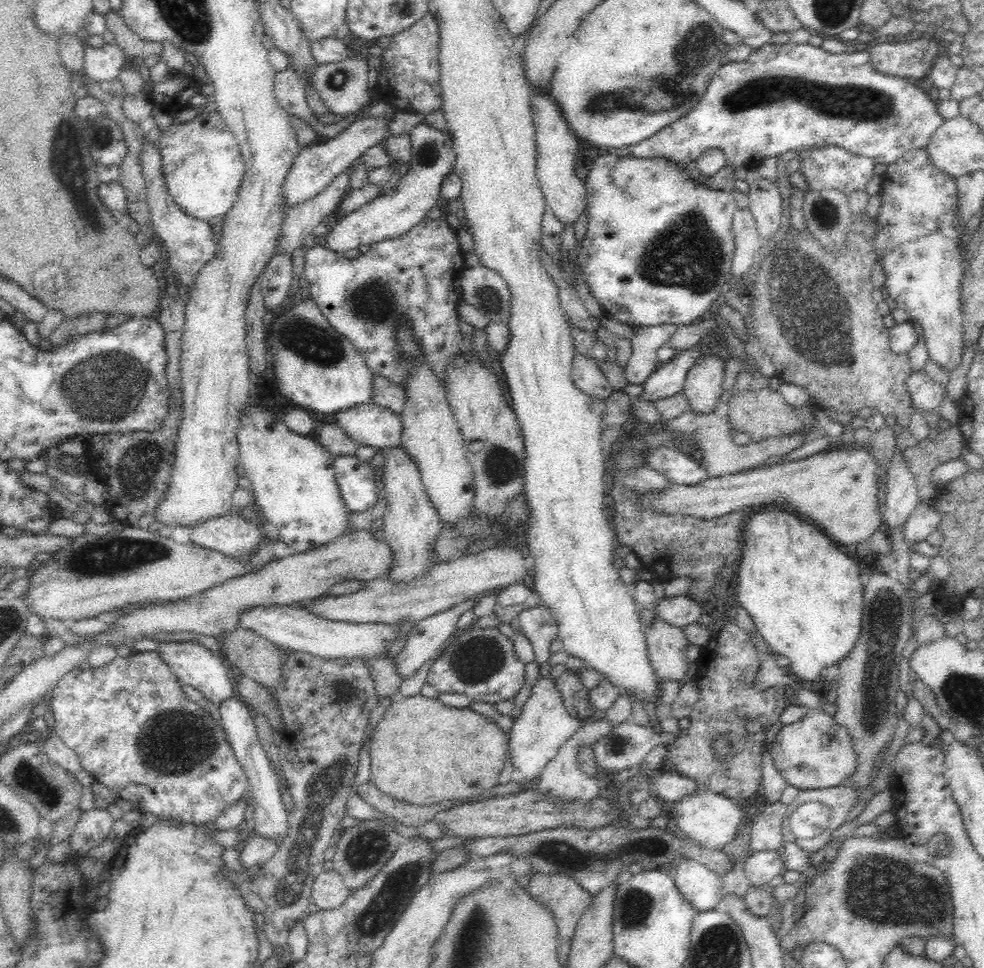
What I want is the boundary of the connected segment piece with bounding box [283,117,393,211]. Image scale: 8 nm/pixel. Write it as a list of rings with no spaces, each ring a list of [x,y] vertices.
[[[357,118],[347,128],[339,132],[333,138],[325,138],[310,145],[300,146],[300,150],[284,179],[283,184],[283,208],[292,210],[296,204],[306,202],[308,198],[314,198],[318,192],[326,188],[331,180],[340,172],[344,172],[352,162],[374,145],[379,145],[386,140],[389,133],[389,124],[393,118]]]

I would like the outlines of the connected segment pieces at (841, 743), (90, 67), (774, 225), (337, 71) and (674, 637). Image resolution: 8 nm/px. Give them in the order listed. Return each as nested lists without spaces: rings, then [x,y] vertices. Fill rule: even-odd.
[[[821,706],[808,708],[806,715],[781,727],[770,746],[774,766],[788,785],[804,789],[826,789],[843,785],[858,768],[858,755],[852,749],[852,738]]]
[[[114,42],[104,43],[100,48],[86,46],[83,73],[94,82],[107,85],[109,81],[118,79],[120,71],[128,66],[129,61]]]
[[[759,177],[749,185],[747,192],[757,231],[762,241],[770,242],[780,228],[782,197],[776,182]]]
[[[356,49],[346,60],[320,64],[313,77],[318,96],[329,112],[346,115],[356,112],[369,99],[368,63],[360,59]]]
[[[654,616],[644,633],[648,656],[660,682],[679,680],[684,685],[694,680],[686,675],[691,662],[686,657],[689,642],[682,627],[668,624]]]

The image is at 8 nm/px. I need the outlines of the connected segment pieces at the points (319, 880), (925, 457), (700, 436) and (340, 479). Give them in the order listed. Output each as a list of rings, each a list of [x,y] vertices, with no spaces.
[[[334,869],[324,871],[314,880],[312,886],[311,908],[332,910],[344,904],[350,890],[344,885],[340,874]]]
[[[952,424],[948,429],[940,430],[935,439],[926,439],[922,444],[906,449],[903,458],[910,464],[920,502],[931,504],[938,494],[939,490],[931,485],[932,469],[948,460],[958,459],[965,446],[959,426]]]
[[[719,404],[710,414],[695,414],[694,412],[682,414],[680,417],[664,421],[664,429],[695,440],[698,450],[703,452],[703,467],[710,478],[736,474],[760,466],[764,466],[766,460],[772,456],[783,456],[788,452],[804,444],[805,438],[810,432],[794,432],[794,434],[782,434],[776,438],[764,438],[760,442],[749,442],[738,445],[732,439],[732,428],[728,421],[729,406]]]
[[[355,454],[340,455],[334,457],[333,467],[344,506],[351,512],[375,506],[381,494],[376,493],[374,470],[369,462],[361,461]]]

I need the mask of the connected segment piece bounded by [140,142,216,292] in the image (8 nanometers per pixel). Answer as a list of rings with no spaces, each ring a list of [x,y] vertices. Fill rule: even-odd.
[[[158,142],[143,143],[140,152],[140,166],[146,181],[147,203],[149,206],[150,220],[153,222],[155,234],[167,248],[168,264],[176,271],[176,281],[180,288],[190,292],[200,270],[208,265],[216,256],[216,240],[212,233],[211,225],[205,220],[192,218],[174,202],[168,194],[163,177],[162,161],[159,153]]]

